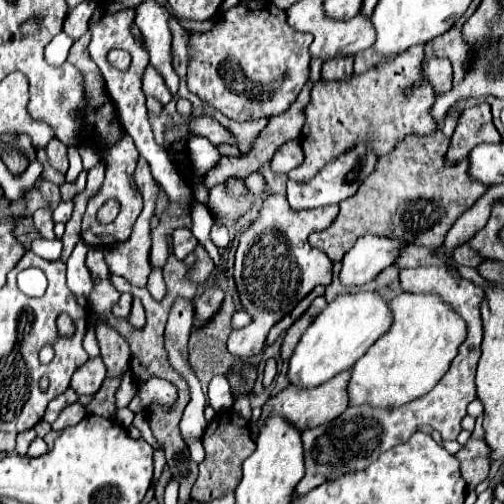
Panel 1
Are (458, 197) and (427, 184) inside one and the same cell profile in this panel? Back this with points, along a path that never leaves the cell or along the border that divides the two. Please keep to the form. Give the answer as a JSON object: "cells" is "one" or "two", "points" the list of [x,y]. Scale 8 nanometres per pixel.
{"cells":"one","points":[[443,190]]}

